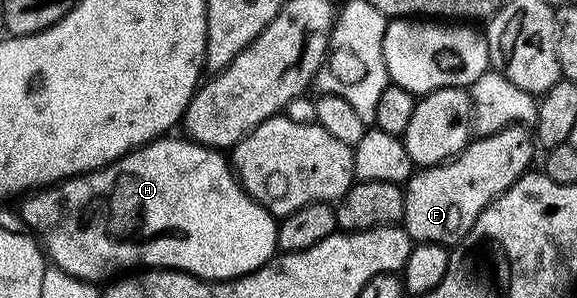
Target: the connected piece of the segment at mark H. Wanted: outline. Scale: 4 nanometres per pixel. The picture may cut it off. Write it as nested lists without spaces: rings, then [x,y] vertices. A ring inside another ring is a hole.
[[[168,134],[161,139],[151,140],[149,144],[144,144],[141,148],[133,148],[122,158],[118,158],[112,164],[107,164],[105,168],[95,168],[94,171],[85,172],[82,176],[74,176],[70,180],[60,181],[55,186],[33,191],[19,201],[19,204],[21,203],[20,208],[18,207],[20,219],[42,241],[46,255],[55,267],[61,268],[74,278],[89,282],[101,282],[100,280],[108,282],[129,270],[154,268],[171,268],[173,272],[188,272],[191,276],[198,277],[199,280],[237,280],[239,276],[258,270],[267,260],[277,255],[277,217],[267,212],[256,200],[248,197],[240,181],[236,179],[229,157],[223,151],[197,144],[192,139],[175,140],[174,137],[175,135]]]

